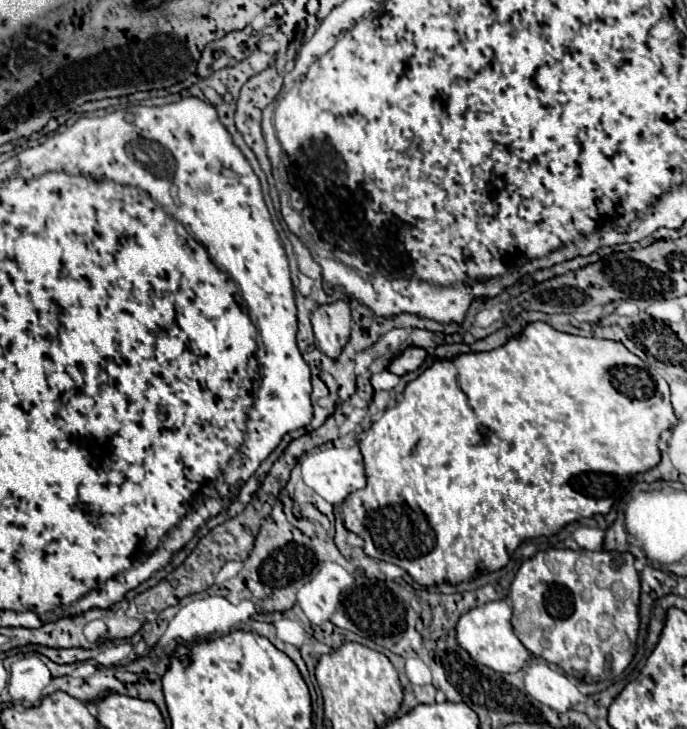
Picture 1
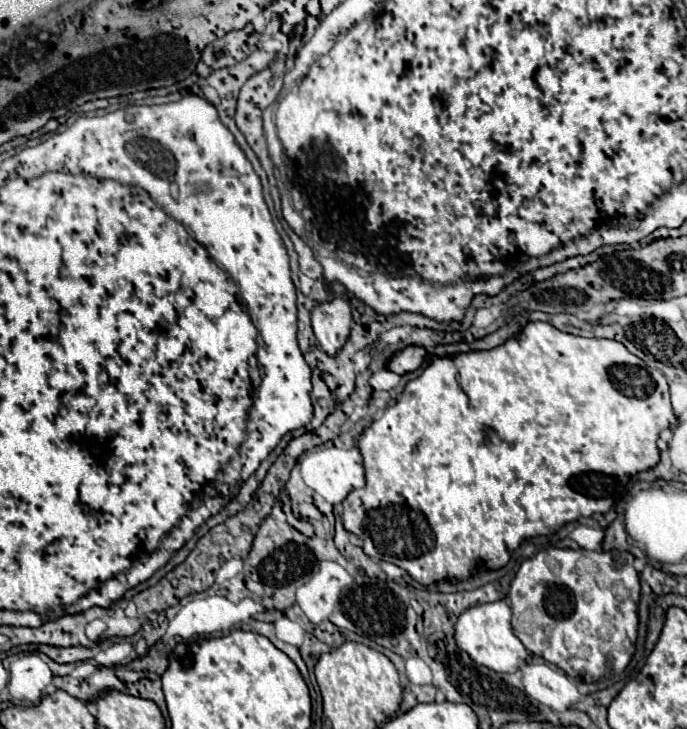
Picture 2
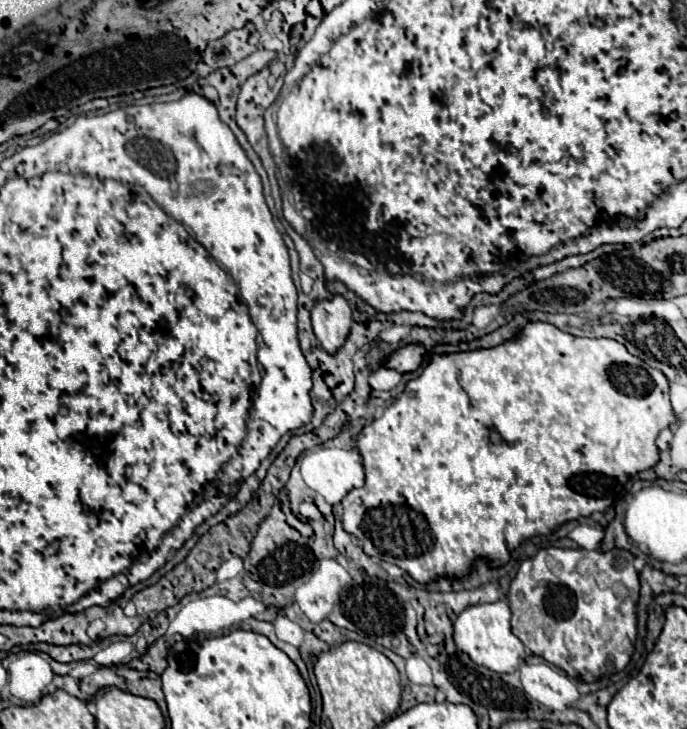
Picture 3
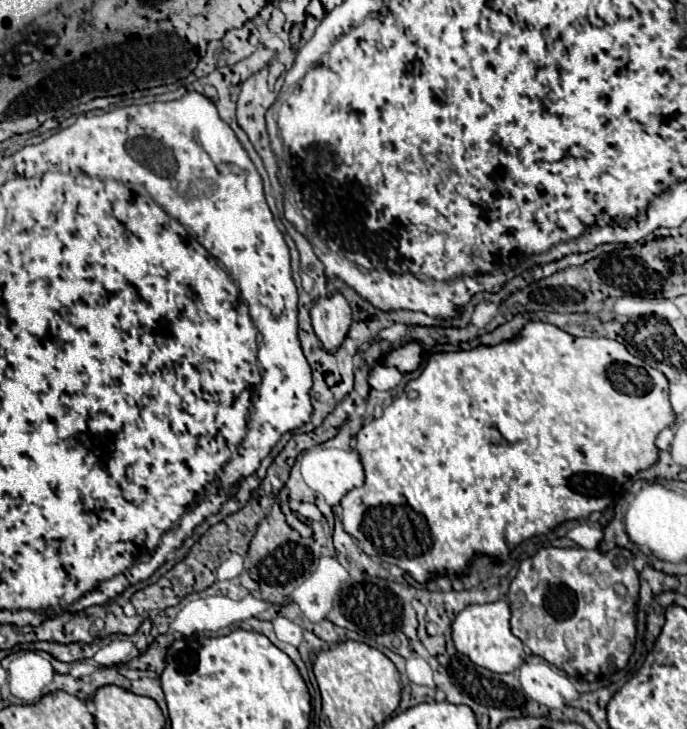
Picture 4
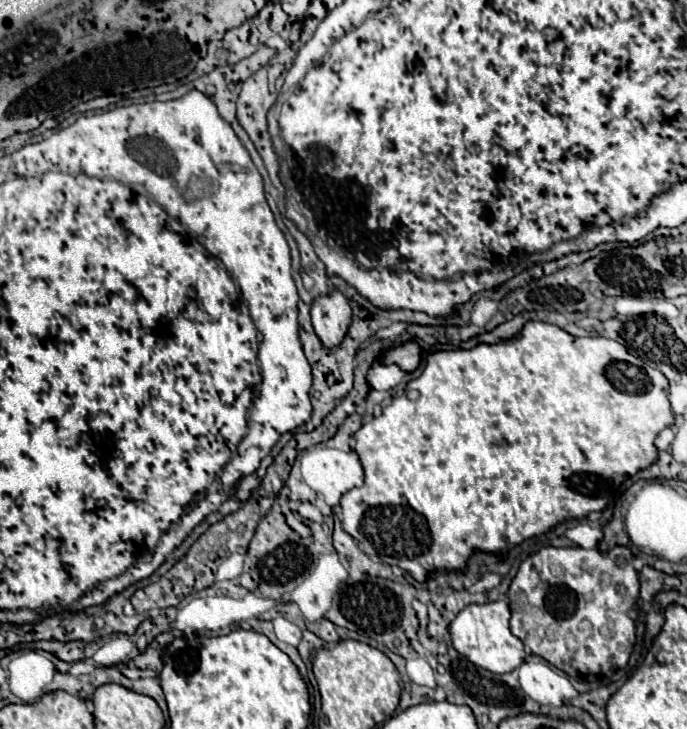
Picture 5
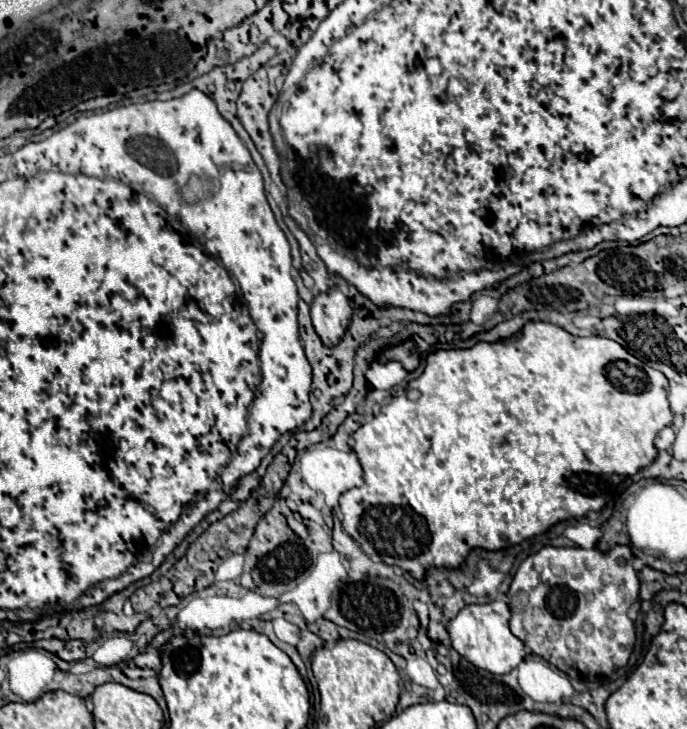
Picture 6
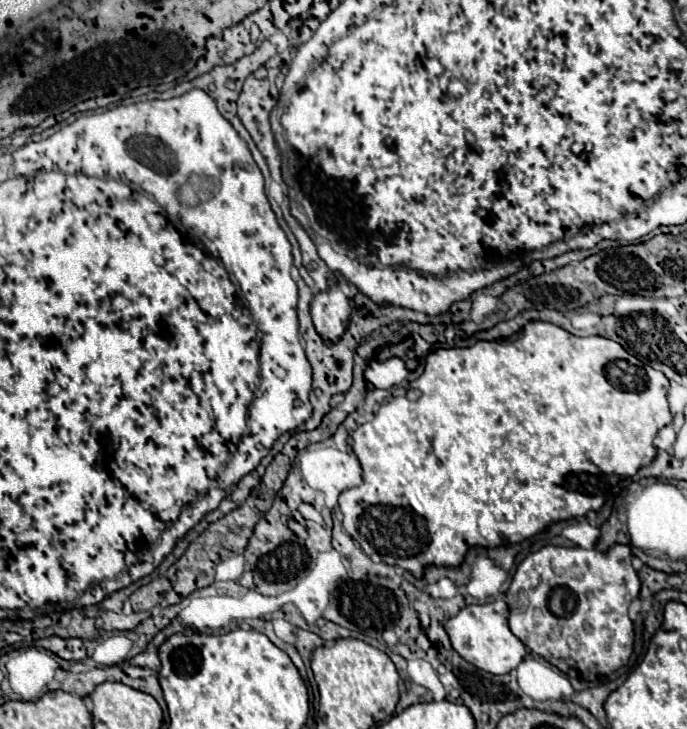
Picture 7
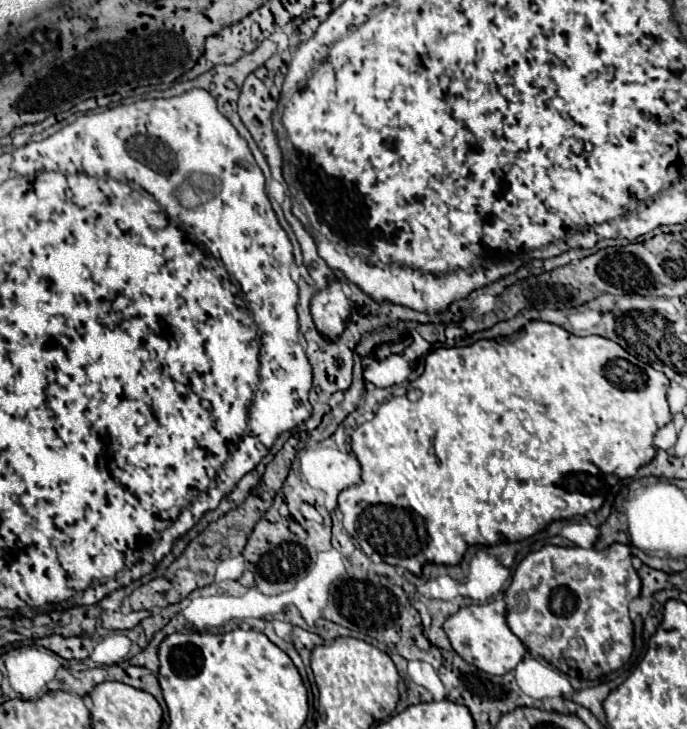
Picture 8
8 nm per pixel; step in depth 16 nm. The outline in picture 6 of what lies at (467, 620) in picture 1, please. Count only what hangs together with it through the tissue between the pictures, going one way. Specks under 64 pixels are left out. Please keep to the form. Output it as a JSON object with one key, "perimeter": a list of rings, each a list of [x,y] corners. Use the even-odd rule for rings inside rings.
{"perimeter":[[[494,600],[494,602],[486,602],[486,604],[470,604],[470,606],[462,608],[456,614],[456,618],[452,618],[446,624],[446,630],[452,640],[452,648],[462,658],[466,658],[468,662],[472,662],[478,668],[484,668],[486,672],[508,674],[526,658],[526,648],[510,632],[508,618],[510,618],[510,610],[504,600]]]}

